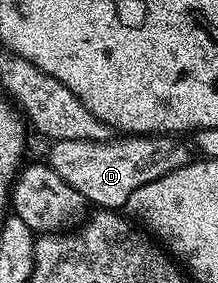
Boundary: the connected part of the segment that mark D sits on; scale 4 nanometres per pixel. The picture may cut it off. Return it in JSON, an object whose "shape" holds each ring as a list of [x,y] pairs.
{"shape":[[[171,134],[155,137],[116,137],[111,141],[95,143],[94,141],[55,140],[46,156],[48,166],[54,173],[70,185],[89,203],[100,209],[127,208],[130,193],[142,189],[150,181],[166,173],[176,171],[190,162],[188,147],[183,138]]]}

